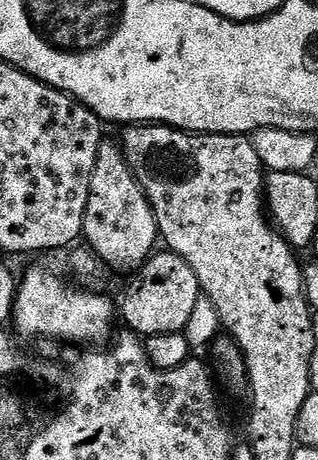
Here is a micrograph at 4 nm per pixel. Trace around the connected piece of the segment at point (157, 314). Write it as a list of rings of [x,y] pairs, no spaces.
[[[159,250],[134,273],[133,279],[123,308],[121,304],[121,320],[127,323],[124,325],[140,338],[183,332],[193,314],[193,306],[201,299],[197,274],[189,270],[189,262],[173,251]]]

